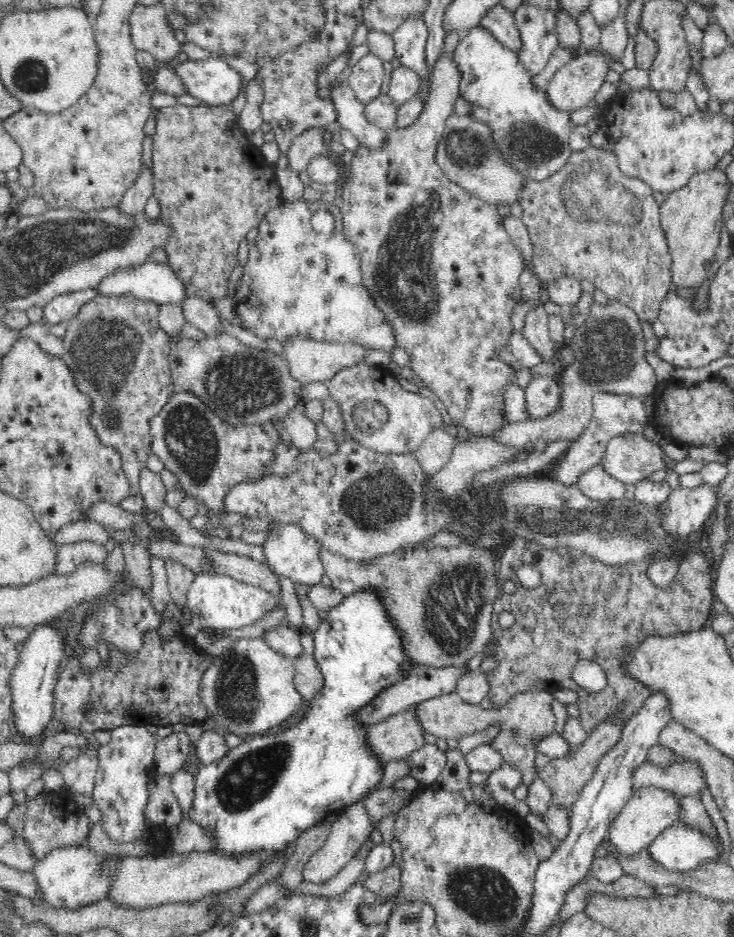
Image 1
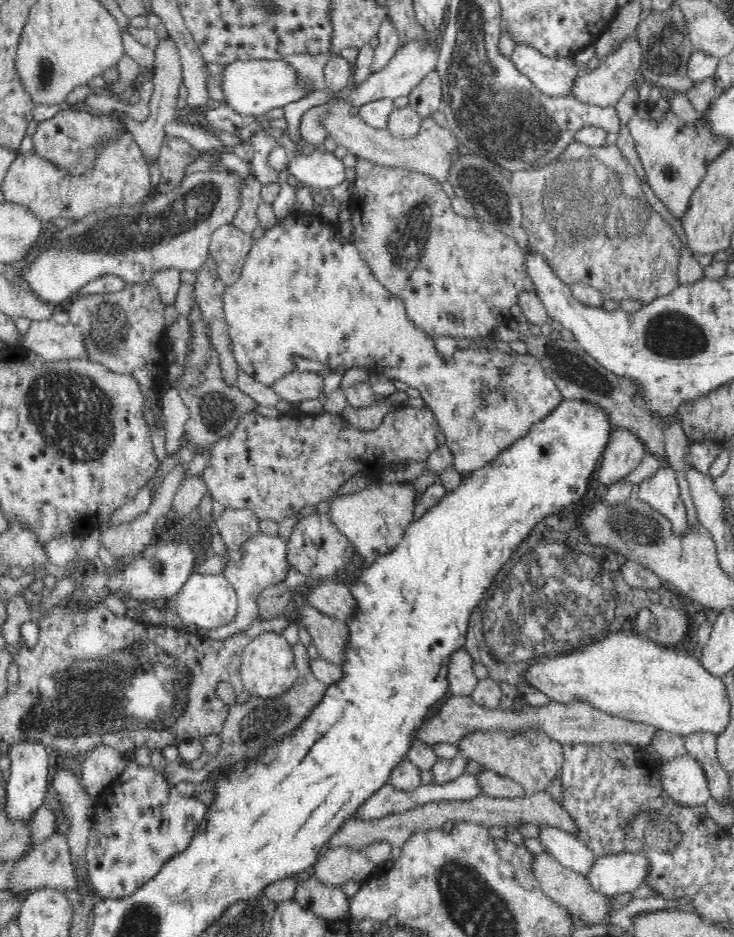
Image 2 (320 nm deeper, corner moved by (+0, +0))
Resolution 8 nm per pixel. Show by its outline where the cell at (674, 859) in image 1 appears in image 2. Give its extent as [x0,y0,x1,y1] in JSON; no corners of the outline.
[586,853,648,897]

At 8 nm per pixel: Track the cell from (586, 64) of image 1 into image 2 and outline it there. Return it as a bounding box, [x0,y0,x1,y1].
[573,36,642,108]

